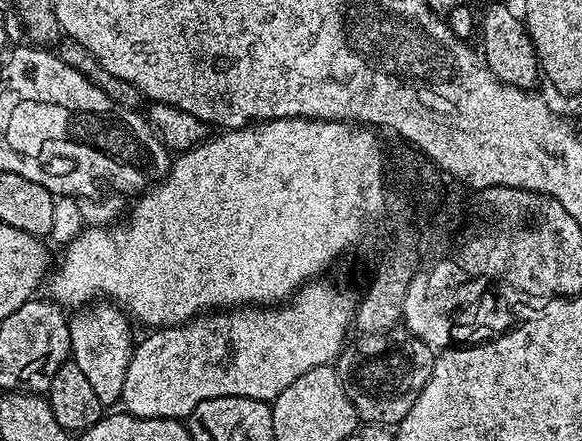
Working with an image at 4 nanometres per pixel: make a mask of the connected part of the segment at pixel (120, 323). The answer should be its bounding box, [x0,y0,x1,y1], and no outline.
[70,303,135,407]

